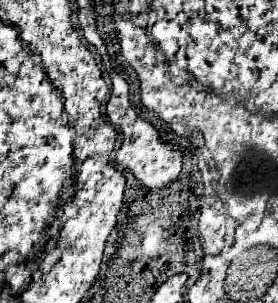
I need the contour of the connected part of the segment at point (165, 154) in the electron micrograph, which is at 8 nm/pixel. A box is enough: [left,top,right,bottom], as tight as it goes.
[107,82,181,192]

